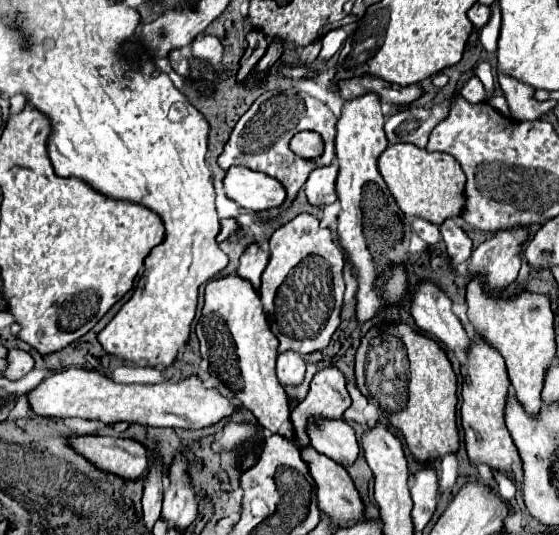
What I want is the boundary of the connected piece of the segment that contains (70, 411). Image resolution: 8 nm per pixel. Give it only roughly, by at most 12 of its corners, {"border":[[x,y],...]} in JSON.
{"border":[[69,368],[21,398],[37,416],[203,428],[235,412],[191,376],[117,384]]}

